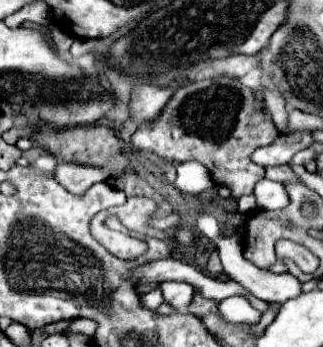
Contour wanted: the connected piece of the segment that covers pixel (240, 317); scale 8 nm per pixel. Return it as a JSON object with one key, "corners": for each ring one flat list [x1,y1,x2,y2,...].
{"corners":[[234,295,218,303,218,315,224,323,238,325,238,323,258,323,260,313,246,301,246,297]]}

